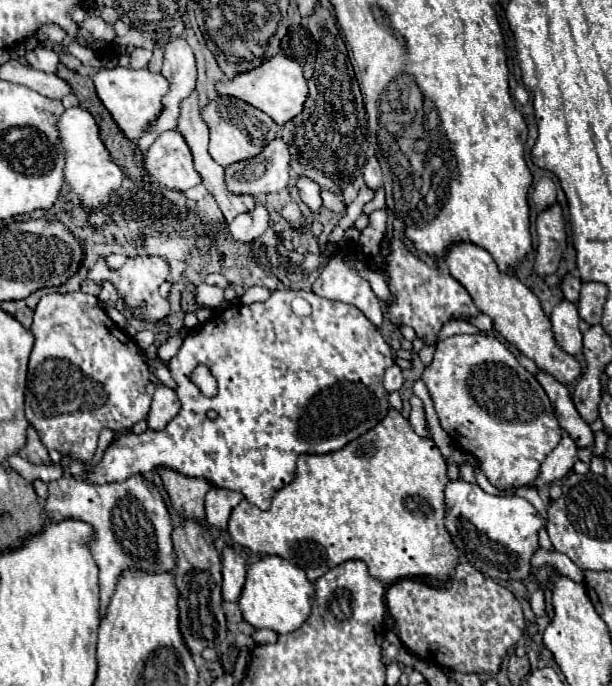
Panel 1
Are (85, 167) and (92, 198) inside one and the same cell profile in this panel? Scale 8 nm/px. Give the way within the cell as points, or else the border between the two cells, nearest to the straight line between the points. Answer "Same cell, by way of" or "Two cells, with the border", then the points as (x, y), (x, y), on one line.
Same cell, by way of (94, 195)

